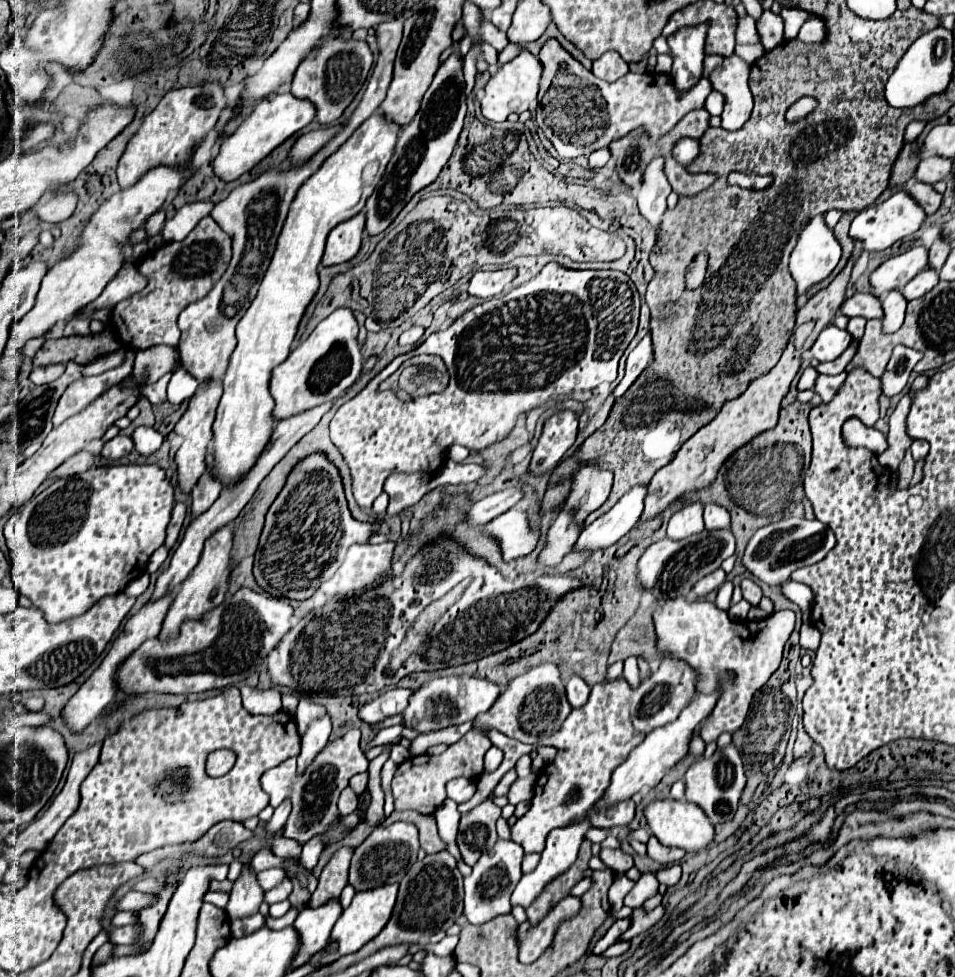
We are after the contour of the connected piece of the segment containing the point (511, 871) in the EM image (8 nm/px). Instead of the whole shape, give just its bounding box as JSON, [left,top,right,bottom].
[465,840,523,924]

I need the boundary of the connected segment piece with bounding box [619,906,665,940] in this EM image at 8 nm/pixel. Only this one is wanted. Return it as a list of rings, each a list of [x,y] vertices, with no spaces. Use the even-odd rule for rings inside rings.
[[[657,906],[653,912],[643,912],[641,908],[633,910],[633,914],[631,914],[633,924],[631,924],[631,928],[629,928],[619,940],[631,940],[631,938],[639,936],[641,932],[645,932],[645,930],[649,930],[653,924],[657,924],[657,922],[663,918],[663,914],[665,914],[665,906]]]

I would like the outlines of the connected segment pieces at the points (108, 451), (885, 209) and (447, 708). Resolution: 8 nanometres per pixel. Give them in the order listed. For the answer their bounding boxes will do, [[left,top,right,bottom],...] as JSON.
[[101,434,133,460],[849,190,927,252],[403,676,503,732]]

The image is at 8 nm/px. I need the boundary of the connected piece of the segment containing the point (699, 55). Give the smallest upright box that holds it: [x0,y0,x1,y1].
[667,22,711,90]

